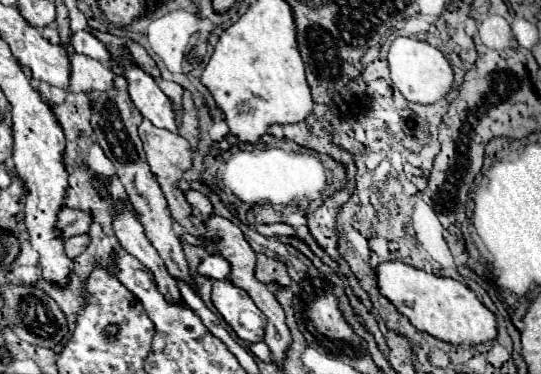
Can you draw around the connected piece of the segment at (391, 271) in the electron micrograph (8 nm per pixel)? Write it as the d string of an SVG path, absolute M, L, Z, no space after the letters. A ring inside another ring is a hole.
M382 262L376 266L376 286L380 296L390 300L396 310L420 332L456 346L476 346L496 338L496 318L462 282L440 278L404 262Z

